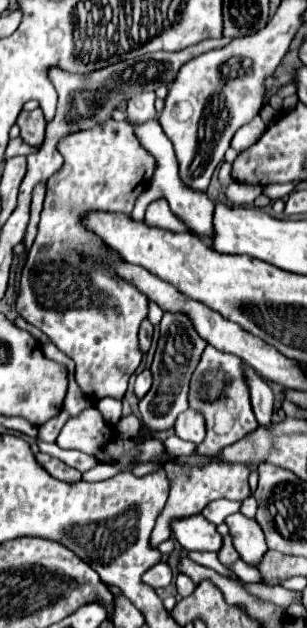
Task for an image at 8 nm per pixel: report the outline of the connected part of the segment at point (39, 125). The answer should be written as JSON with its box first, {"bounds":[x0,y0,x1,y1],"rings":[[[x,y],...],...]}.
{"bounds":[18,108,46,146],"rings":[[[42,108],[40,110],[32,110],[32,112],[20,112],[18,122],[20,126],[20,138],[30,144],[30,146],[38,146],[44,142],[44,130],[46,130],[46,120],[42,116]]]}

